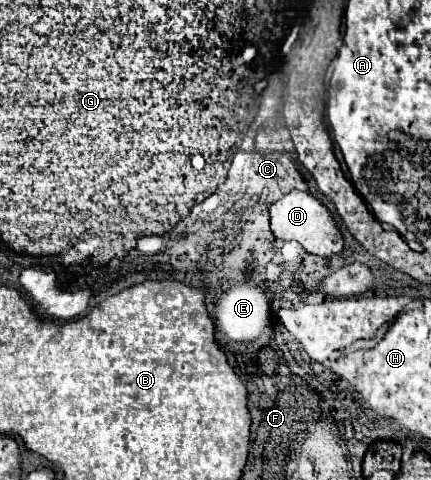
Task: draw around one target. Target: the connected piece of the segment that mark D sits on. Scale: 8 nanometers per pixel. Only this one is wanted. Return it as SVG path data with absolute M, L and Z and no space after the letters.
M289 191L279 201L271 203L271 231L275 237L281 239L293 239L297 241L307 253L329 257L333 253L339 253L343 249L343 237L339 227L335 225L331 213L325 209L321 201L317 201L311 193L305 191Z

